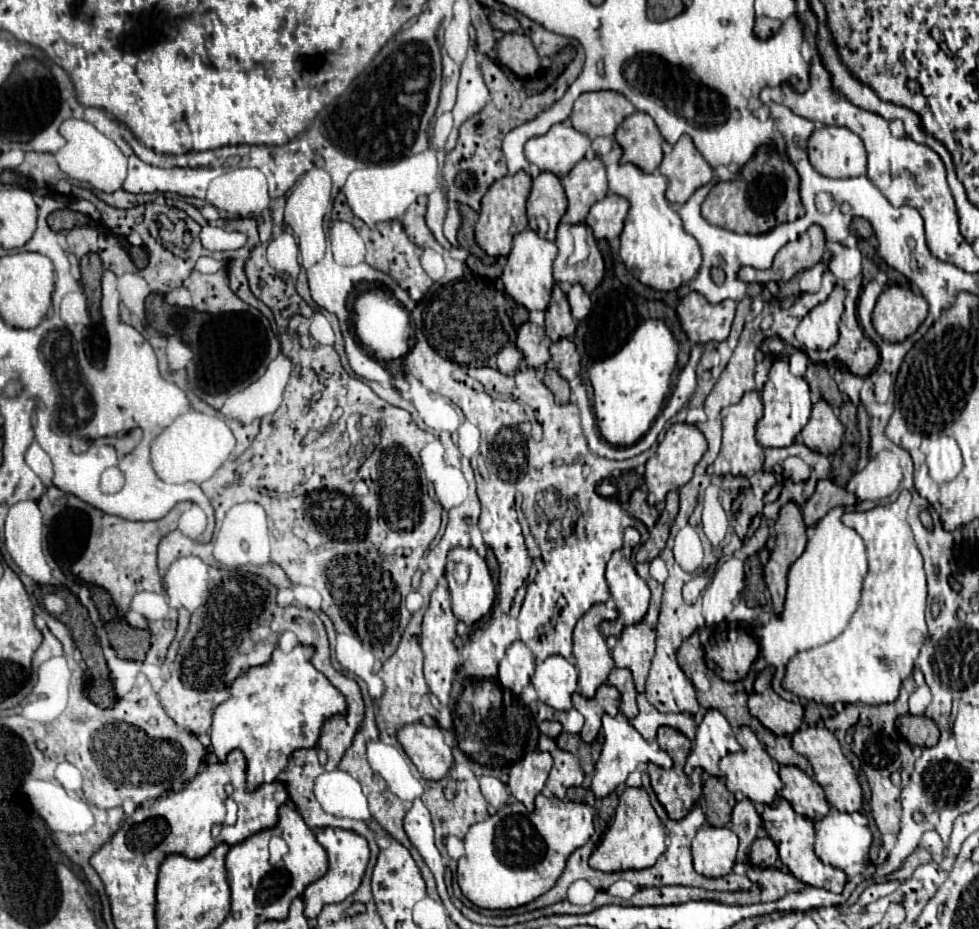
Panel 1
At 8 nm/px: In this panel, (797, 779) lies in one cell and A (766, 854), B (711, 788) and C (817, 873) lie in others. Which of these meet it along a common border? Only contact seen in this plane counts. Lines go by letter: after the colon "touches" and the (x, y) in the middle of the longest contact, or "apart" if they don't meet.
A: apart
B: apart
C: touches (795, 811)

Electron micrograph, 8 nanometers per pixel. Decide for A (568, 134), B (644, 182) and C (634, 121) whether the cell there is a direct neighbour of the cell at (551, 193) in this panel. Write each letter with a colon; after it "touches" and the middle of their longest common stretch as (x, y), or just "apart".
A: touches (552, 173)
B: apart
C: apart

